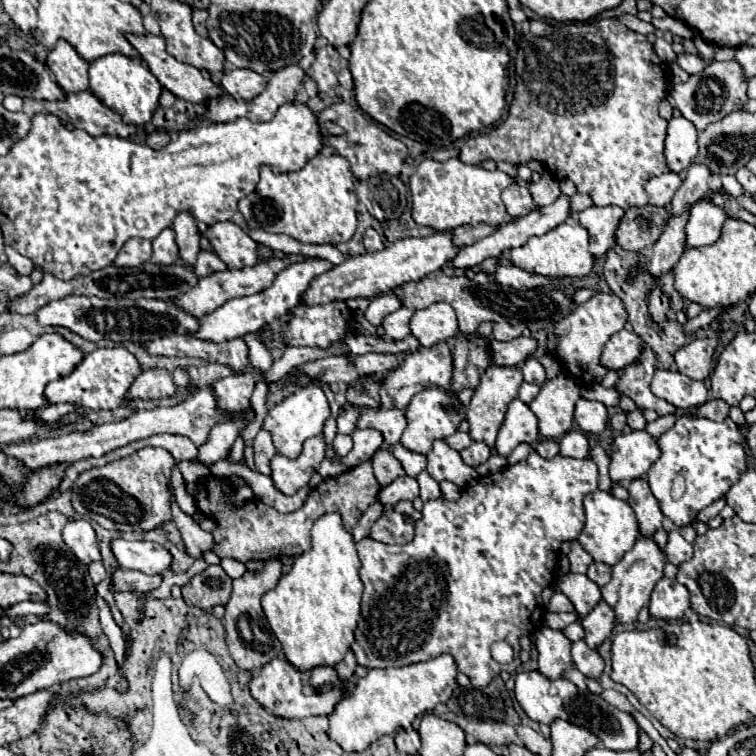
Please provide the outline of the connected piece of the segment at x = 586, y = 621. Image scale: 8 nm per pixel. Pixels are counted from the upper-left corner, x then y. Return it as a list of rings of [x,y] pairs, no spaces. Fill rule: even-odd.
[[[602,600],[588,616],[582,618],[584,642],[588,644],[588,648],[598,648],[610,636],[612,626],[614,626],[612,608],[608,608],[608,604],[604,604]]]

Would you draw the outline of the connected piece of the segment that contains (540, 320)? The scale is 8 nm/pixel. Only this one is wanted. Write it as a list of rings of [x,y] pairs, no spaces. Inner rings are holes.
[[[430,274],[418,282],[408,282],[392,292],[402,298],[406,308],[416,308],[416,310],[428,308],[430,304],[436,304],[436,302],[448,302],[458,316],[458,330],[462,334],[476,332],[480,322],[524,324],[530,328],[530,332],[538,332],[538,330],[544,330],[544,322],[556,324],[574,310],[574,300],[562,290],[544,290],[544,288],[542,290],[540,288],[514,290],[514,288],[502,288],[494,280],[486,284],[474,284],[470,278],[464,278],[464,276],[456,278],[456,276],[446,276],[446,274],[442,276]],[[556,298],[558,298],[558,312],[556,312]]]

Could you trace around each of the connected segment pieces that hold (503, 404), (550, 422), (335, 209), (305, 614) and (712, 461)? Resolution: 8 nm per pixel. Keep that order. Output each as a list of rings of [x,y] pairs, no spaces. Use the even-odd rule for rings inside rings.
[[[490,366],[482,378],[478,388],[474,390],[474,396],[470,400],[470,406],[466,408],[466,420],[470,424],[470,436],[476,442],[484,442],[494,450],[494,442],[496,442],[496,434],[504,422],[504,414],[506,408],[512,400],[518,398],[518,388],[522,384],[522,372],[516,366]]]
[[[560,374],[554,380],[548,380],[540,394],[530,402],[530,410],[538,418],[540,436],[558,440],[562,438],[574,422],[574,404],[580,400],[580,390],[574,380],[566,374]]]
[[[316,154],[298,172],[286,172],[276,176],[270,168],[262,168],[256,190],[238,202],[238,212],[244,216],[244,222],[252,230],[260,228],[264,232],[288,234],[294,240],[306,244],[340,244],[348,242],[356,232],[356,206],[358,198],[354,192],[354,176],[350,172],[348,160],[344,160],[338,154],[332,156]]]
[[[326,514],[318,518],[312,526],[312,548],[296,556],[292,570],[280,578],[274,590],[264,594],[262,610],[266,614],[266,620],[282,644],[284,658],[296,670],[308,672],[316,666],[336,666],[350,650],[350,644],[354,640],[354,630],[360,618],[360,596],[364,588],[358,570],[360,570],[360,558],[352,534],[344,530],[340,514]]]
[[[680,416],[676,424],[658,438],[658,446],[662,454],[648,470],[646,482],[656,496],[662,514],[670,518],[678,528],[694,526],[696,514],[714,500],[722,498],[728,488],[736,484],[736,480],[740,480],[740,476],[746,472],[744,438],[740,444],[738,426],[730,418],[714,422],[708,418]],[[678,476],[684,478],[684,494],[674,498],[672,490]]]

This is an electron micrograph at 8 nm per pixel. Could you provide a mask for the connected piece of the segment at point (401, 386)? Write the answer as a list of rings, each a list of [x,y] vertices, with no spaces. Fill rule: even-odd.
[[[440,342],[432,348],[420,348],[398,370],[388,372],[378,382],[382,408],[404,410],[416,392],[420,392],[424,388],[448,388],[450,376],[452,376],[452,352],[450,352],[450,346],[446,342]]]

